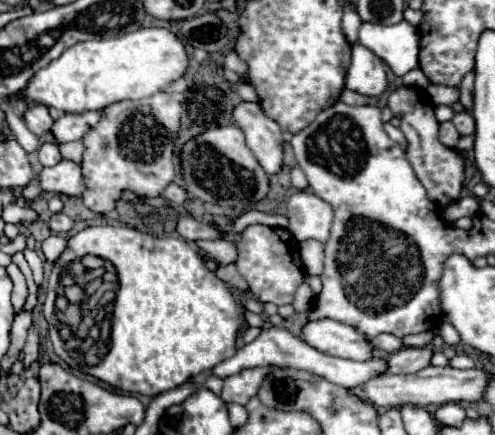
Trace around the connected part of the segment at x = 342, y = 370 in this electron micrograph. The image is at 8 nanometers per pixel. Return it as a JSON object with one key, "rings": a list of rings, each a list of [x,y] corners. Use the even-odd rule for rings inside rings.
{"rings":[[[265,327],[259,337],[255,341],[251,341],[249,345],[243,345],[241,349],[237,349],[237,353],[215,365],[213,367],[213,375],[215,377],[229,377],[229,375],[237,375],[241,373],[243,369],[251,369],[251,367],[293,367],[293,369],[305,369],[305,371],[311,371],[335,385],[341,385],[345,389],[353,389],[353,387],[359,387],[359,385],[365,385],[371,377],[379,377],[379,375],[385,375],[387,373],[387,359],[381,359],[381,357],[371,357],[369,361],[351,361],[351,359],[343,359],[343,357],[333,357],[333,355],[325,355],[313,347],[309,347],[301,337],[295,337],[291,335],[287,329],[283,327]]]}

